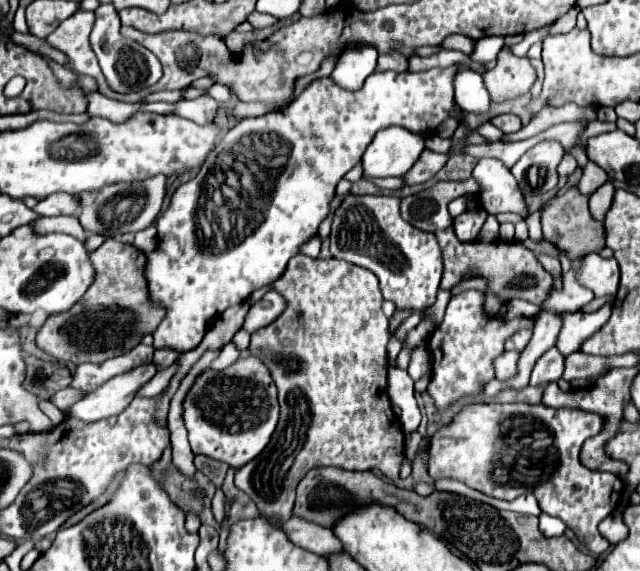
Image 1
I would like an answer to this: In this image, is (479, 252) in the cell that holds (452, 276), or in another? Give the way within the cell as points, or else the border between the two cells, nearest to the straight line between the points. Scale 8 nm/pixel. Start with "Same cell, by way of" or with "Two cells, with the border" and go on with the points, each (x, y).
Same cell, by way of (453, 278)

